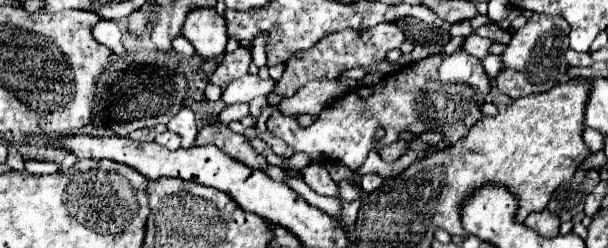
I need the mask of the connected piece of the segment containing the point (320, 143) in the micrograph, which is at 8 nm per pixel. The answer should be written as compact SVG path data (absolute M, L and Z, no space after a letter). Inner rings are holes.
M465 51L453 55L429 55L387 75L377 85L357 87L335 99L319 113L319 121L311 127L303 129L297 125L295 117L285 117L281 111L275 111L267 121L267 129L297 153L319 153L323 157L339 159L355 171L363 165L371 149L379 151L387 143L397 141L397 135L403 131L413 135L439 131L445 135L447 145L455 145L469 133L471 125L483 117L479 107L485 103L489 89L491 79L477 57L469 57ZM379 127L385 127L385 137L375 141L373 135Z

